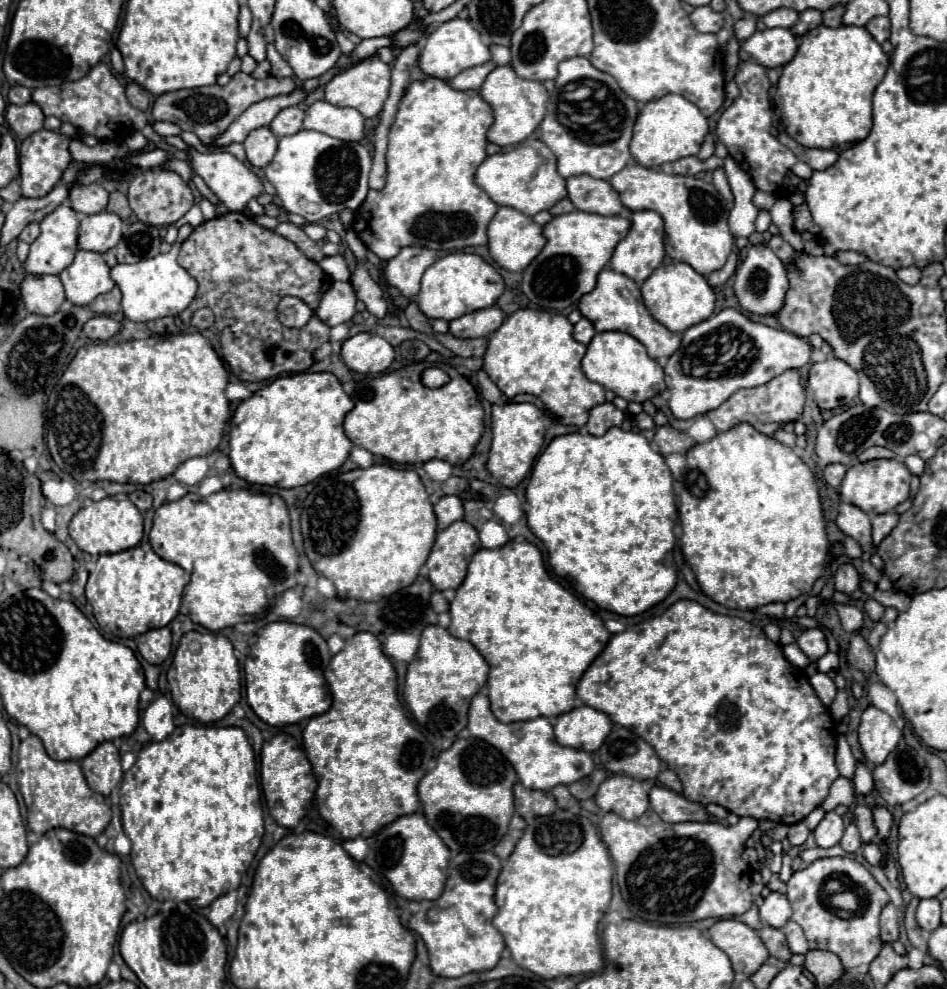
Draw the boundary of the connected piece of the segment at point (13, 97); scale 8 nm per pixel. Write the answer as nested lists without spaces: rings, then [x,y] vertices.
[[[11,86],[7,100],[9,104],[27,104],[31,102],[31,90],[25,86]]]

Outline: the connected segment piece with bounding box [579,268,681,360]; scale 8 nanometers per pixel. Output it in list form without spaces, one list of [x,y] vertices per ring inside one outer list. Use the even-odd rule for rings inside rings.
[[[605,268],[599,278],[597,278],[597,286],[593,292],[585,294],[579,302],[579,310],[585,318],[589,318],[595,326],[597,332],[607,332],[607,330],[619,330],[619,332],[627,332],[631,336],[635,336],[649,352],[649,356],[653,360],[659,358],[669,358],[679,350],[681,344],[681,334],[671,332],[669,328],[665,328],[661,322],[657,322],[649,310],[643,304],[641,292],[637,288],[637,284],[627,278],[624,274],[615,272],[611,268]]]

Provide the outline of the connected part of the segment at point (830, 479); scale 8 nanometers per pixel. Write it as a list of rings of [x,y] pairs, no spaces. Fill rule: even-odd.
[[[829,464],[829,466],[823,470],[823,478],[825,478],[825,482],[827,482],[829,486],[839,488],[845,472],[847,472],[847,466],[843,466],[843,464]]]

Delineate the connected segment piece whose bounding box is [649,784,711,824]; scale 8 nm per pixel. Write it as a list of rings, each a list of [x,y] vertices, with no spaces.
[[[653,786],[649,790],[649,802],[651,802],[651,808],[659,814],[659,818],[663,822],[705,822],[705,820],[711,820],[711,816],[707,814],[705,806],[697,804],[697,802],[689,802],[685,796],[669,790],[669,788],[663,788],[663,786]]]

